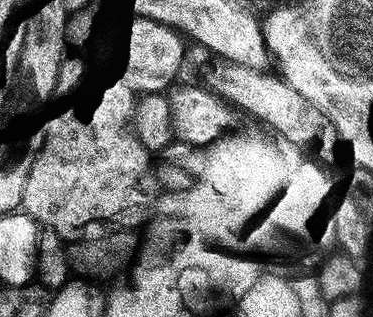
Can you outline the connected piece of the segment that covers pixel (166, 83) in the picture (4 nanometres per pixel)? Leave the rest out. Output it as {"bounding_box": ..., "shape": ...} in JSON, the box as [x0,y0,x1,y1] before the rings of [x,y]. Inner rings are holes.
{"bounding_box":[119,17,185,95],"shape":[[[135,17],[125,33],[125,48],[121,51],[119,78],[134,93],[160,95],[174,86],[177,74],[185,63],[185,43],[181,32],[154,19]]]}

